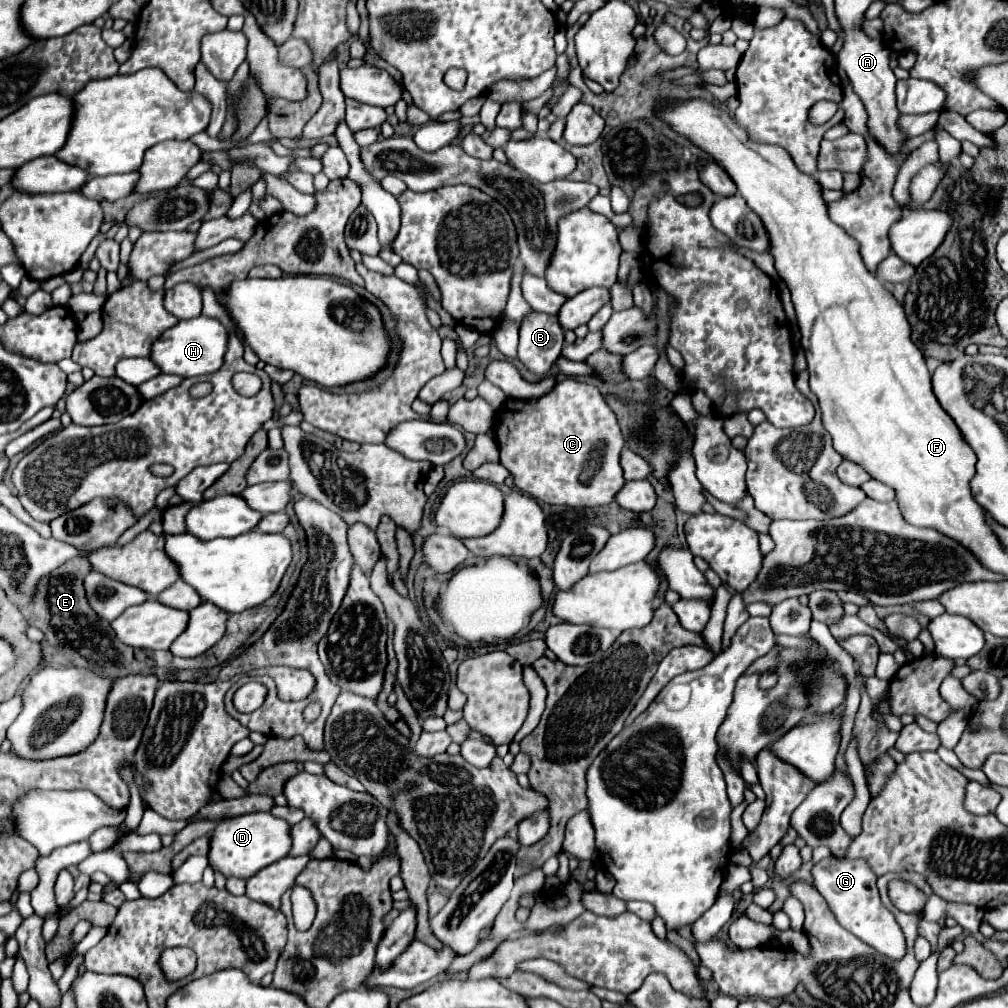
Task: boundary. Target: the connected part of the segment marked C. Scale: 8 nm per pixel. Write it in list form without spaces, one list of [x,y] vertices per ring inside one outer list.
[[[568,377],[538,399],[508,397],[496,411],[494,433],[500,449],[500,463],[512,473],[514,485],[538,501],[570,507],[600,507],[610,503],[626,483],[620,467],[620,451],[624,447],[620,425],[600,389],[590,383]]]

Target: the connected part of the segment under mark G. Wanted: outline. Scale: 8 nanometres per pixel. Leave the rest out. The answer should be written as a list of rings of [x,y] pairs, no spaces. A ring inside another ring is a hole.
[[[832,855],[814,863],[812,867],[814,887],[826,899],[836,919],[840,919],[840,925],[852,931],[858,939],[862,939],[870,947],[876,947],[876,951],[880,951],[882,955],[888,955],[890,959],[900,959],[906,953],[904,933],[900,931],[894,915],[882,905],[876,879],[878,877],[864,859],[848,859],[848,857],[840,859]]]

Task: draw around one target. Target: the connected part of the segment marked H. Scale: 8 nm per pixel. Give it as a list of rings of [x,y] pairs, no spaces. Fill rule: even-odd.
[[[198,315],[194,319],[180,321],[176,327],[164,331],[160,339],[152,345],[150,359],[162,369],[162,373],[172,373],[180,377],[196,377],[204,373],[214,373],[224,363],[224,353],[228,349],[228,329],[212,317]]]

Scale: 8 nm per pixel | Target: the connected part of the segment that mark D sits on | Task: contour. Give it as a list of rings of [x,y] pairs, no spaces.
[[[256,811],[256,813],[246,813],[240,817],[224,819],[212,835],[208,857],[210,857],[210,865],[218,869],[220,873],[224,873],[224,877],[236,875],[240,879],[248,879],[260,869],[286,857],[290,849],[292,849],[290,825],[284,823],[284,819],[274,817],[272,813]]]

